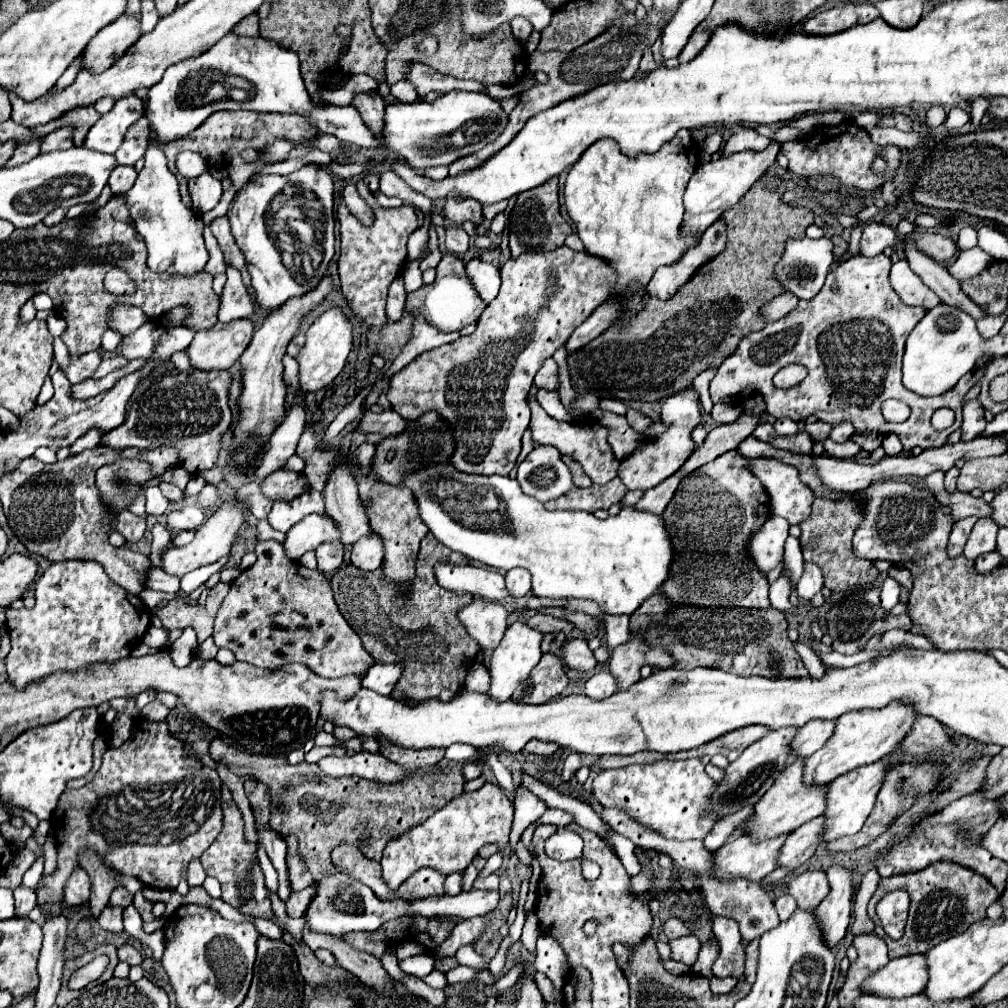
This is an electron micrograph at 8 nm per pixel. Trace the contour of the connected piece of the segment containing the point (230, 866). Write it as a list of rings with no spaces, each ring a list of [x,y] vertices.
[[[222,784],[222,812],[224,812],[224,826],[220,836],[214,840],[214,844],[202,854],[202,866],[206,870],[206,876],[214,876],[222,886],[222,900],[230,904],[232,908],[238,908],[244,914],[252,914],[256,918],[270,920],[274,916],[270,908],[270,894],[264,884],[264,874],[258,866],[256,846],[246,842],[244,838],[244,820],[242,814],[232,798],[232,792],[226,784]]]

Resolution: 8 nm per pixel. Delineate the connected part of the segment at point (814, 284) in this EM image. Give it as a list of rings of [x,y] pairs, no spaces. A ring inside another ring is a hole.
[[[806,236],[804,238],[788,238],[784,254],[778,260],[778,264],[774,266],[774,276],[796,298],[812,300],[824,286],[824,280],[826,280],[826,274],[828,274],[832,262],[834,262],[834,254],[832,254],[830,238],[818,238],[818,240],[812,240]]]

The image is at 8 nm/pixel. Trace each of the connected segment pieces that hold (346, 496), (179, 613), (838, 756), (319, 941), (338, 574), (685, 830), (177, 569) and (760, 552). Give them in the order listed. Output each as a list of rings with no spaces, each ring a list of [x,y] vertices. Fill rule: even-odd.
[[[336,468],[332,480],[324,488],[326,512],[332,516],[332,522],[342,532],[342,544],[354,544],[362,536],[370,536],[370,524],[360,506],[360,496],[356,480],[348,476],[348,468]]]
[[[218,582],[214,588],[208,590],[204,602],[200,604],[188,604],[184,600],[170,600],[162,610],[156,612],[156,616],[160,618],[164,628],[194,628],[200,644],[212,635],[216,608],[228,594],[228,588],[230,588],[228,584]]]
[[[888,704],[888,708],[880,712],[848,712],[840,716],[828,742],[804,760],[804,786],[824,786],[850,770],[878,762],[882,756],[890,754],[904,738],[904,732],[912,728],[912,716],[916,716],[916,712],[904,708],[904,704]]]
[[[304,924],[302,930],[302,938],[308,944],[310,950],[318,950],[318,948],[326,948],[334,954],[338,966],[342,966],[344,970],[352,972],[354,976],[358,976],[364,984],[374,986],[376,990],[392,990],[390,986],[392,978],[386,974],[386,970],[382,968],[380,960],[376,960],[372,954],[368,952],[360,952],[356,948],[352,948],[348,942],[344,942],[342,936],[330,936],[330,934],[320,934],[320,932],[312,932],[308,928],[308,924]]]
[[[428,532],[420,546],[416,578],[412,582],[408,600],[398,598],[396,584],[384,578],[382,568],[376,572],[360,572],[360,568],[344,564],[330,578],[342,616],[354,630],[358,630],[356,634],[360,636],[364,648],[372,652],[376,662],[406,662],[402,678],[398,680],[392,696],[410,696],[412,700],[422,702],[438,696],[442,690],[458,692],[464,686],[468,666],[472,666],[480,650],[476,640],[472,640],[464,632],[464,626],[456,620],[456,608],[474,598],[452,596],[452,592],[444,592],[444,588],[436,584],[432,566],[440,560],[468,564],[462,554],[446,548]]]
[[[698,758],[692,760],[660,760],[646,766],[624,766],[616,770],[602,770],[594,776],[592,796],[604,808],[620,808],[634,822],[668,836],[672,840],[704,840],[712,824],[718,822],[714,814],[704,814],[710,806],[710,794],[716,782],[704,772]]]
[[[232,498],[228,502],[222,502],[222,506],[216,510],[216,514],[212,518],[208,518],[198,530],[196,530],[196,536],[190,544],[182,546],[182,548],[168,548],[168,552],[162,554],[162,564],[160,568],[170,574],[170,576],[184,576],[186,572],[192,572],[200,566],[206,566],[206,564],[214,564],[218,562],[222,556],[230,554],[232,550],[232,544],[234,544],[234,538],[236,538],[236,532],[238,528],[242,526],[244,522],[244,512],[246,506],[238,500],[238,498]]]
[[[770,516],[750,544],[750,556],[756,560],[756,566],[768,574],[774,570],[784,556],[784,542],[788,538],[790,524],[780,516]]]

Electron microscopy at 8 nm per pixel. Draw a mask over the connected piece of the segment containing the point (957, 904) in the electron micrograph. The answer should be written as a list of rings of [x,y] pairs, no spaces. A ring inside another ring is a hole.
[[[936,862],[924,870],[918,872],[910,872],[910,874],[896,874],[892,878],[882,878],[878,882],[878,888],[868,904],[868,914],[876,924],[874,934],[882,936],[888,944],[888,956],[890,960],[894,958],[902,958],[902,956],[910,956],[910,954],[926,954],[928,950],[932,950],[936,944],[940,944],[942,940],[948,940],[950,936],[956,936],[960,932],[964,932],[968,926],[972,926],[974,922],[980,922],[986,918],[986,910],[990,904],[994,904],[998,900],[998,892],[996,888],[978,872],[964,868],[960,864],[952,864],[952,862]],[[894,888],[904,888],[908,890],[912,904],[910,904],[910,916],[908,916],[908,924],[906,924],[906,932],[904,938],[900,940],[892,940],[890,936],[884,934],[880,920],[874,912],[876,902],[886,894],[892,892]]]

